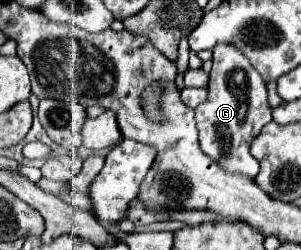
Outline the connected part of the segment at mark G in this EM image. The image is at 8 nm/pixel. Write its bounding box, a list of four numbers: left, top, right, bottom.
[194,43,272,177]

